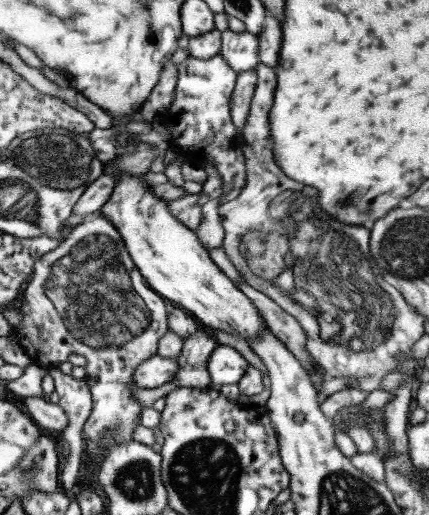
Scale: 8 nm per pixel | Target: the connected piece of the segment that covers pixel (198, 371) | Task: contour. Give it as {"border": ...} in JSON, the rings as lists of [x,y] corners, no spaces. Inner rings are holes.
{"border":[[[199,327],[193,336],[182,342],[181,351],[175,360],[177,372],[170,381],[176,388],[207,388],[211,382],[207,372],[207,361],[217,343],[202,330],[203,327]]]}

